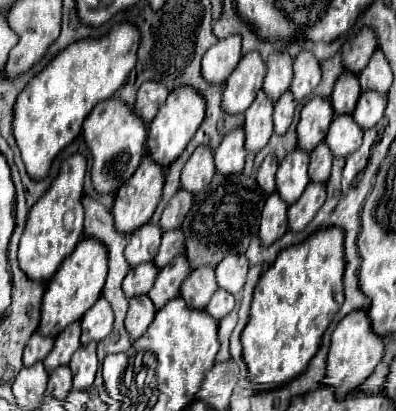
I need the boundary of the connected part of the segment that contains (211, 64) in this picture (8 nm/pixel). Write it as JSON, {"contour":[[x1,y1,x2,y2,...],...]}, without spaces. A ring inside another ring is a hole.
{"contour":[[238,34,218,40,214,44,214,48,210,48,210,52,206,52,206,56,202,58,204,80,210,84,224,82,234,72,238,60,242,56,240,46,242,46,242,38]]}

